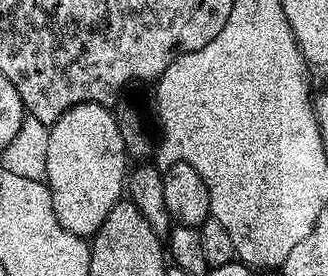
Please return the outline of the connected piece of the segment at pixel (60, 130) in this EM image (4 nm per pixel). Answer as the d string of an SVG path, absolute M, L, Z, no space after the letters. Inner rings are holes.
M76 105L49 126L49 135L45 181L51 191L55 215L59 223L67 227L67 231L86 239L92 238L107 219L111 207L122 200L127 185L127 156L123 138L116 126L114 110L103 105Z

